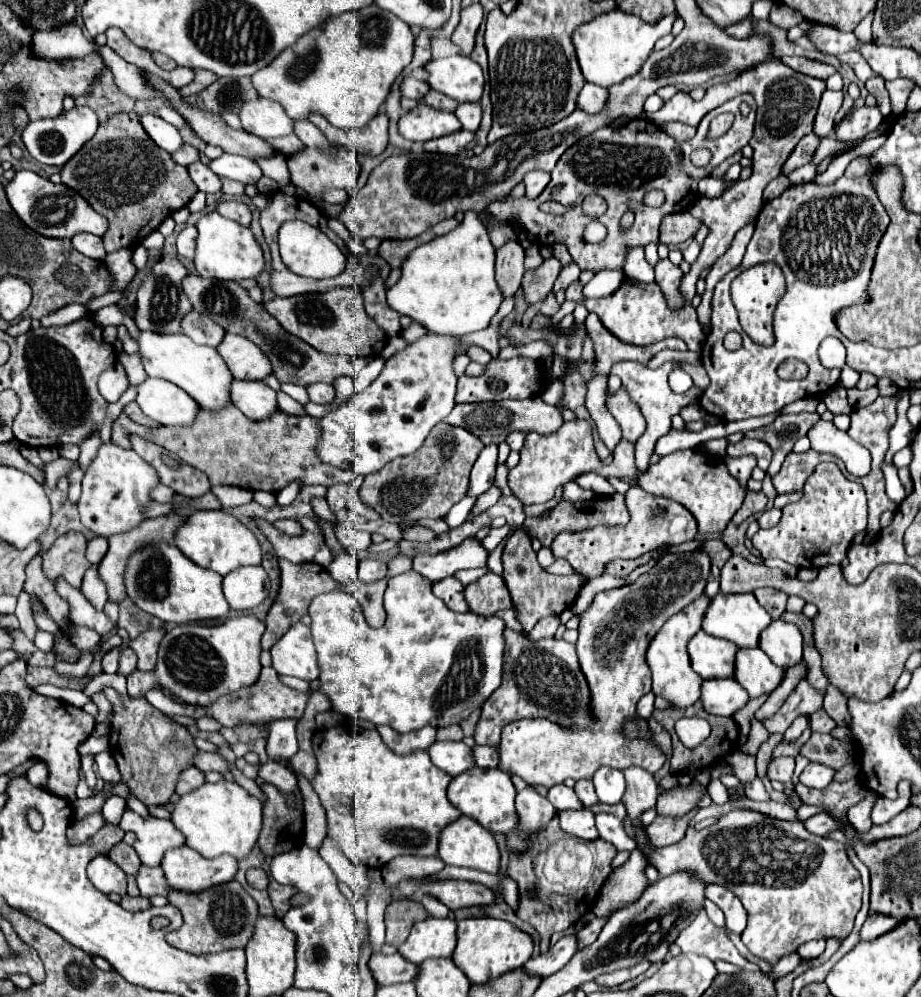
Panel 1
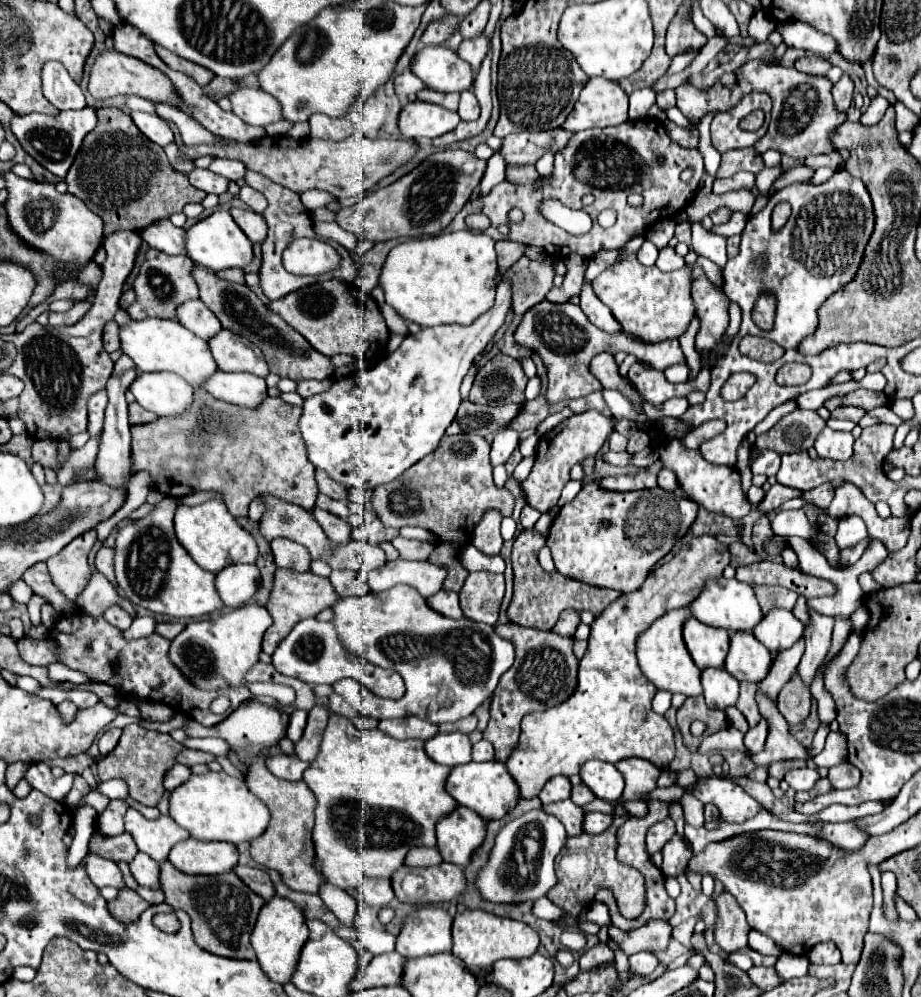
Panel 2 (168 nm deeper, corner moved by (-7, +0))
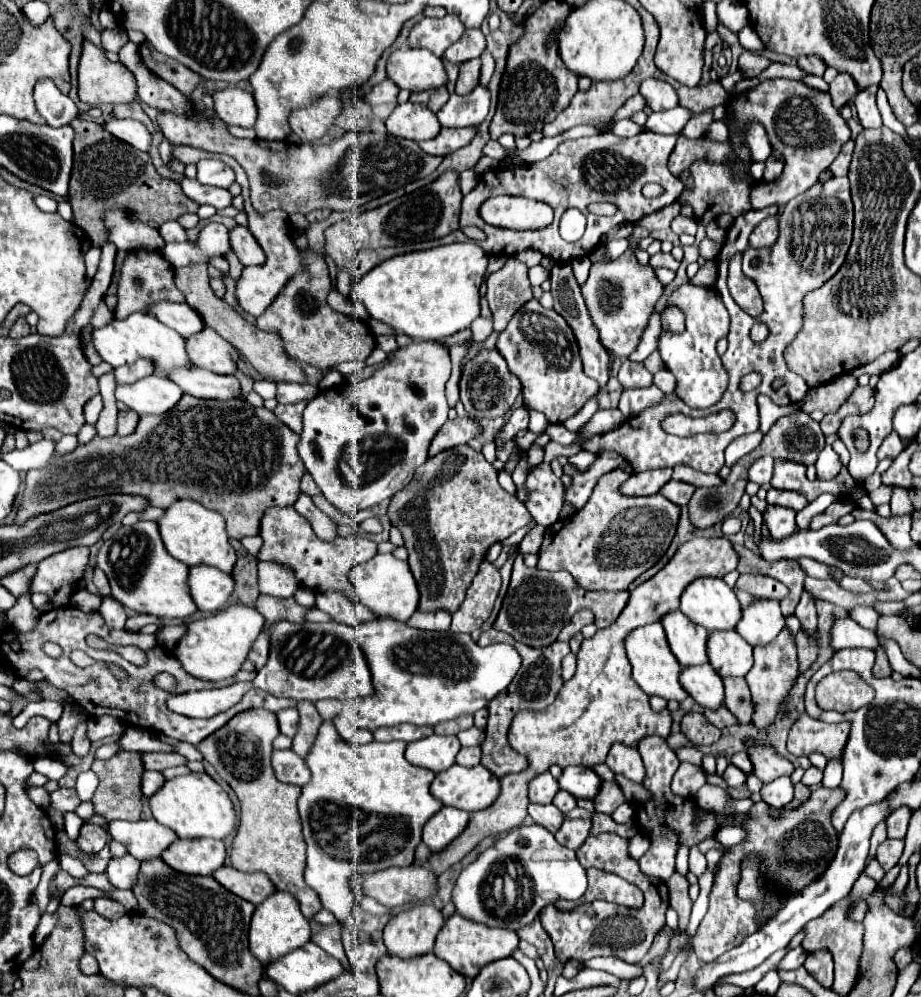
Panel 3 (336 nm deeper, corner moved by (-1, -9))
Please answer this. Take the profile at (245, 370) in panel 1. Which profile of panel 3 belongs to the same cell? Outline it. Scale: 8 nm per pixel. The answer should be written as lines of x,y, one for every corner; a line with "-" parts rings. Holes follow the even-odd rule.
204,328
186,340
186,350
194,366
214,374
234,374
238,370
239,352
212,328

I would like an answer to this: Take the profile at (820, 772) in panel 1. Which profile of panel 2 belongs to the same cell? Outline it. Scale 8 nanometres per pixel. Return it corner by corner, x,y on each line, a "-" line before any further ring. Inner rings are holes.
804,767
804,769
790,769
784,775
784,781
794,789
794,791
806,791
812,789
812,785
818,781
818,771
812,767

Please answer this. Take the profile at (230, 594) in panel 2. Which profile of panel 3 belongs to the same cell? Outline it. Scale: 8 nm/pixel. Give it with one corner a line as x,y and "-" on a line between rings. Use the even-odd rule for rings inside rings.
192,566
190,568
190,592
202,612
218,612
228,606
230,596
234,594
234,578
212,566

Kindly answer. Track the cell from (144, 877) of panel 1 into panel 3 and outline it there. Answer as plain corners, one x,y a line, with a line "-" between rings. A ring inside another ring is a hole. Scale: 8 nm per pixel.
130,854
122,856
122,858
112,858
108,862
108,878
110,882
120,888
120,890
132,890
132,886
136,886
136,874
140,872
140,862
136,858
132,858

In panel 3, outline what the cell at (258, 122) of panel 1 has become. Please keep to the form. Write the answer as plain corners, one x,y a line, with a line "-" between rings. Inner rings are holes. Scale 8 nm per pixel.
224,88
214,96
214,110
226,126
254,128
256,102
254,96
240,88

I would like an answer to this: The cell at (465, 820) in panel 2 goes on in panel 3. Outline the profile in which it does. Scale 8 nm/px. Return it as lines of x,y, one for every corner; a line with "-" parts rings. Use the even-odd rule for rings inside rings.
444,806
438,814
434,814
424,824
422,842
432,850
432,854
438,854
450,842
454,842
460,836
460,832
464,832
468,822
470,822
470,814
468,812

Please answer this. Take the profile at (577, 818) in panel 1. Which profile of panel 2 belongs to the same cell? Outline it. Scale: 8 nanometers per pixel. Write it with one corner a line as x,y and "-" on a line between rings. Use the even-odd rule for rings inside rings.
570,799
552,803
552,805
542,805
542,811
558,817
562,821
562,825
566,827
566,833
572,835
580,835
582,833
582,821
584,821
584,811
582,807
574,805

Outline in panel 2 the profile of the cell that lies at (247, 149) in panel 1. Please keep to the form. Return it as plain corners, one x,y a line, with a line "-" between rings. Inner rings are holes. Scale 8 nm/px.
114,49
104,51
96,57
96,63
90,71
88,91
94,99
108,99
114,95
138,95
150,101
162,101
168,105
174,103
174,93
170,93
170,81
166,81
162,71
146,65
144,61
136,61
134,57
128,57
124,53
116,53

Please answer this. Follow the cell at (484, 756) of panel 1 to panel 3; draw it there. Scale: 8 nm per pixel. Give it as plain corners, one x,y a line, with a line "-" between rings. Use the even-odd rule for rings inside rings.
478,746
462,748
456,756
456,764
460,764
460,766
478,766
480,760
482,760
482,750

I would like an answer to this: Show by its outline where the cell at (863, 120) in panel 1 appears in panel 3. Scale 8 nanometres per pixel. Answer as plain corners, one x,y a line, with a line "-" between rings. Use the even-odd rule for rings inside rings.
868,86
866,90
858,92
854,98
862,128
880,128
882,126
880,112
876,108
876,90
878,90
878,86

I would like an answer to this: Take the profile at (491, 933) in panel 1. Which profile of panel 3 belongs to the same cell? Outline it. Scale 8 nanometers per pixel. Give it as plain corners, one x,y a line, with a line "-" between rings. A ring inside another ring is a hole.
452,914
444,928
438,932
434,954
442,960
446,960
456,972
460,972
466,978
474,978
486,964
508,958
514,954
518,948
520,938
514,930
504,930
504,928
490,928
480,922
472,922
462,918
460,914

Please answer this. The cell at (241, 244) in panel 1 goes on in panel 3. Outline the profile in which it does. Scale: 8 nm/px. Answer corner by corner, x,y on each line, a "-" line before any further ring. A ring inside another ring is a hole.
218,222
206,224
196,240
172,242
164,248
164,258
172,268
184,268
190,264
208,264
214,256
226,256
230,252
228,228

